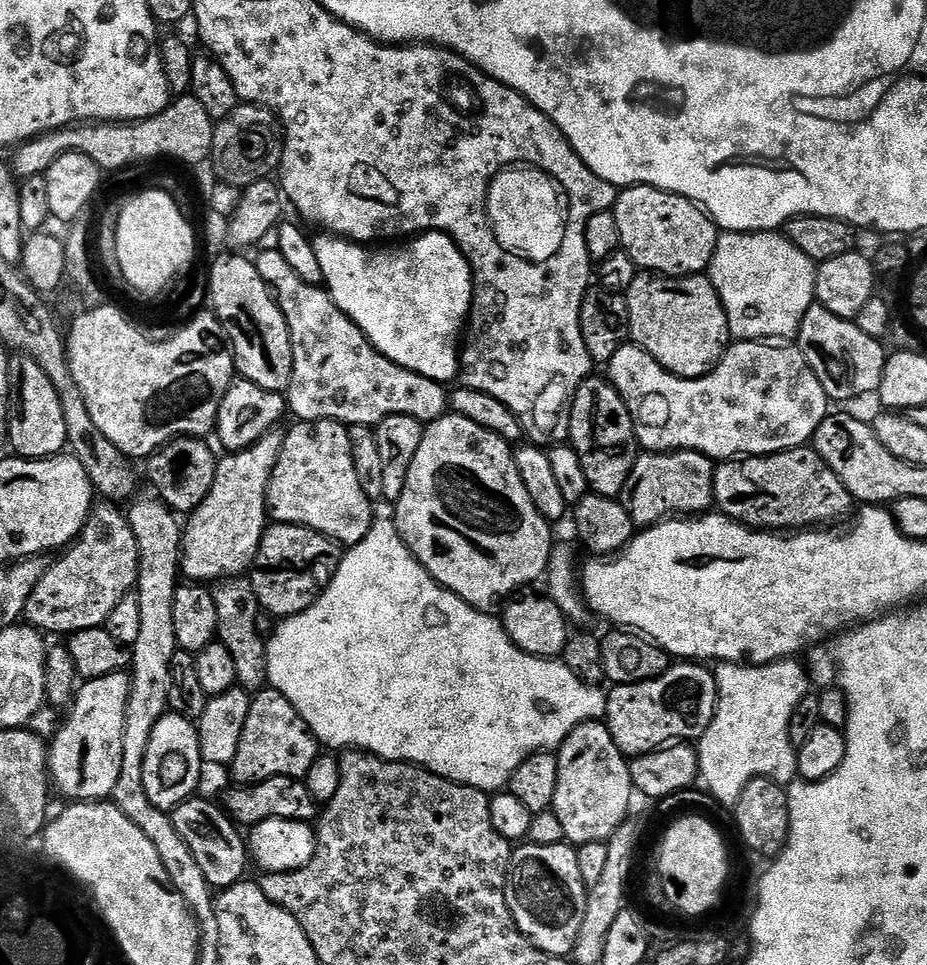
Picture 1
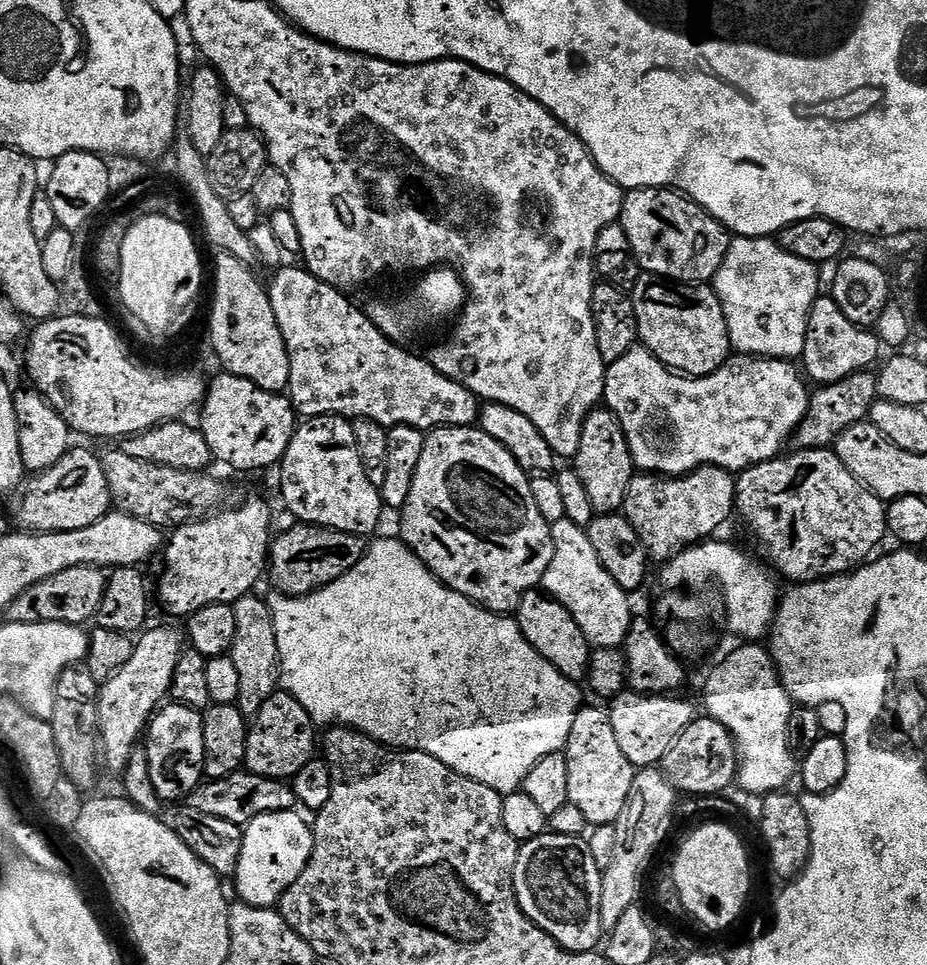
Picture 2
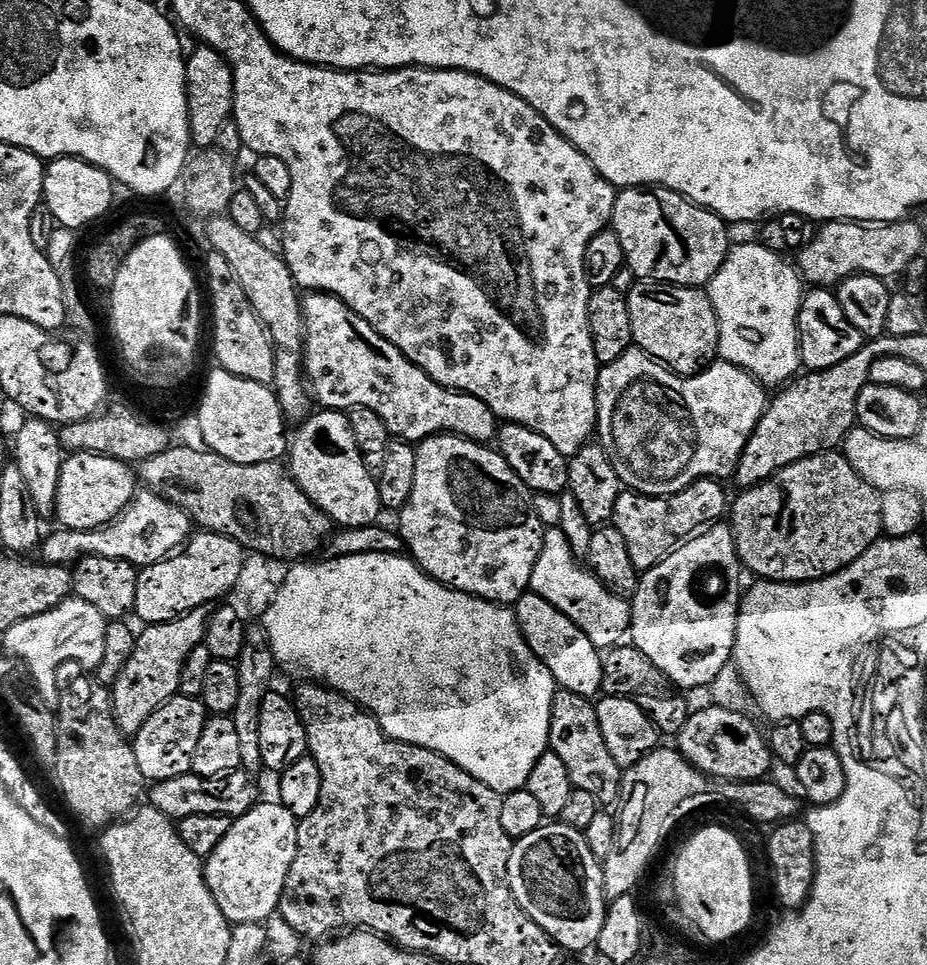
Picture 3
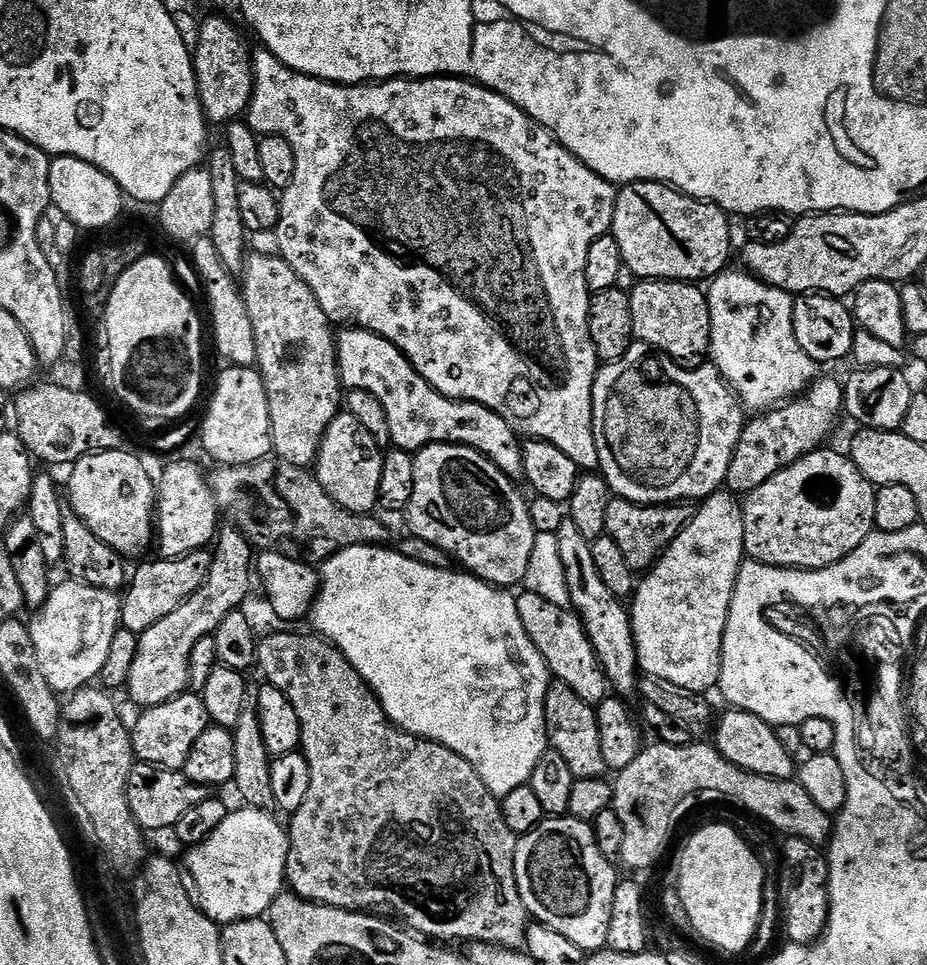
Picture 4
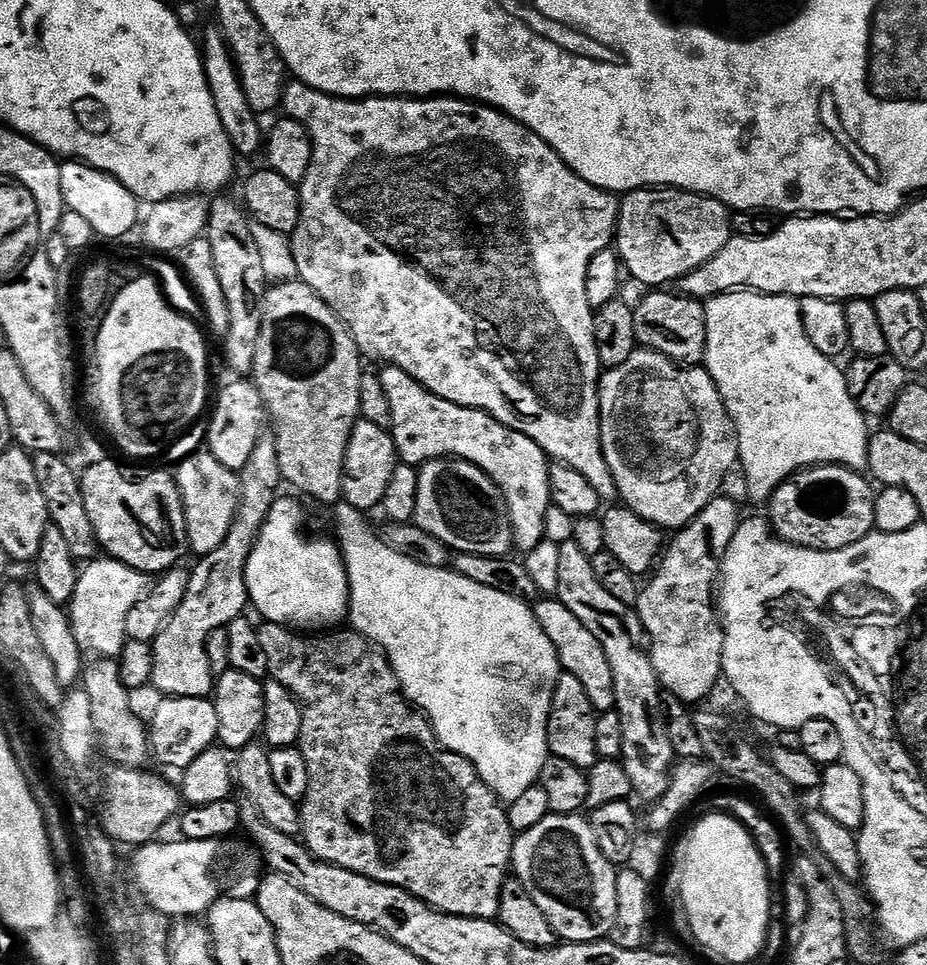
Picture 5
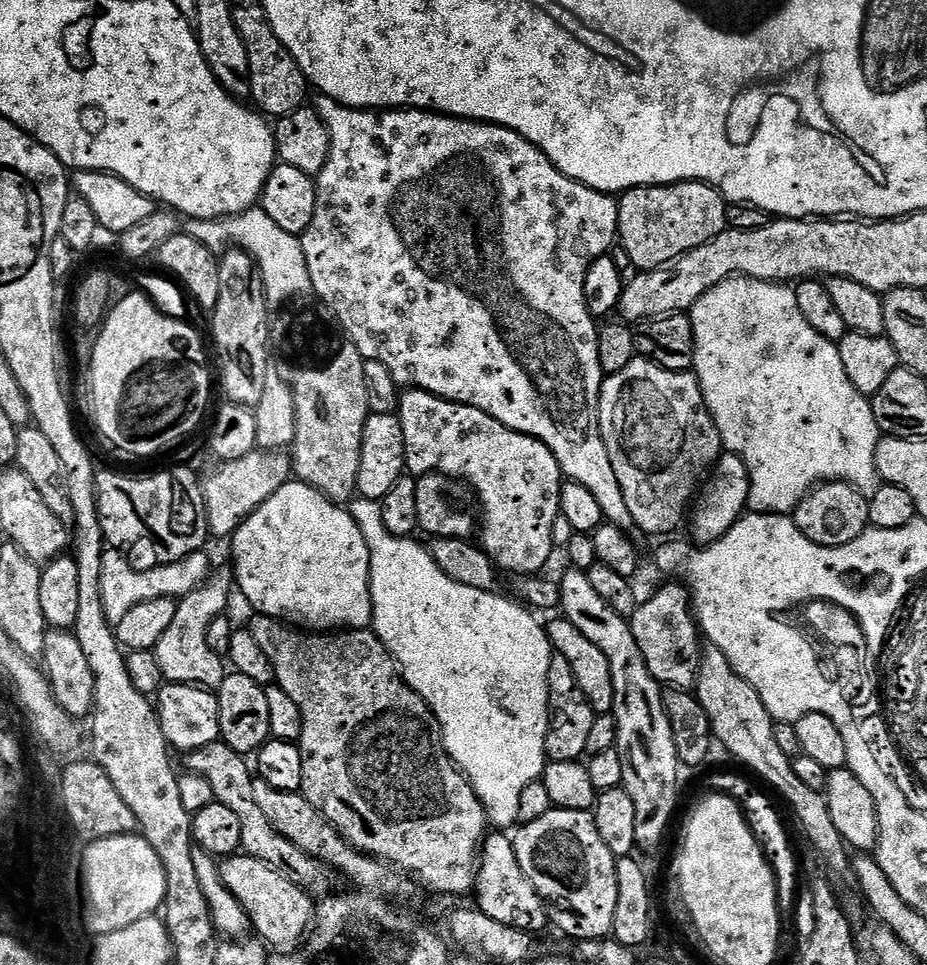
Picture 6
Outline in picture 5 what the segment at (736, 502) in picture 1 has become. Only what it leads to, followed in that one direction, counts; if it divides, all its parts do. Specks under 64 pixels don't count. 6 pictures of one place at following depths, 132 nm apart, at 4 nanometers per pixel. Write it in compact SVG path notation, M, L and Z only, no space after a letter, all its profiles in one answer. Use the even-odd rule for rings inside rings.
M821 464L803 468L780 484L772 499L767 501L767 519L772 525L773 532L788 544L797 544L803 548L814 550L842 550L862 538L866 538L875 529L874 502L876 492L863 480L859 471L844 468L840 464Z

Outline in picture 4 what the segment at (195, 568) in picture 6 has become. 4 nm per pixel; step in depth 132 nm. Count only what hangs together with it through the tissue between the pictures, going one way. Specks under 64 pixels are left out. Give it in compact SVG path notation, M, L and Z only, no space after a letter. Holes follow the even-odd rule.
M65 579L65 584L57 583L48 596L44 607L30 622L34 650L37 651L38 664L50 686L57 694L75 694L81 688L91 685L99 677L102 666L106 666L106 657L110 655L110 642L120 627L121 597L110 590L98 590L89 584L80 584L77 580Z

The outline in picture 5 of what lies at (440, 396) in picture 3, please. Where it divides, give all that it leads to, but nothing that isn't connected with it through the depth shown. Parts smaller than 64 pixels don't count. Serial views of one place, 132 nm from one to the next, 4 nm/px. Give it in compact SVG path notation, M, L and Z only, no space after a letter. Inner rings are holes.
M384 366L379 369L382 388L389 399L393 424L390 429L401 461L423 466L430 460L465 460L478 466L498 486L512 523L512 543L527 554L546 540L544 519L553 507L548 469L550 457L534 438L497 422L479 408L458 406L426 390L406 370Z

